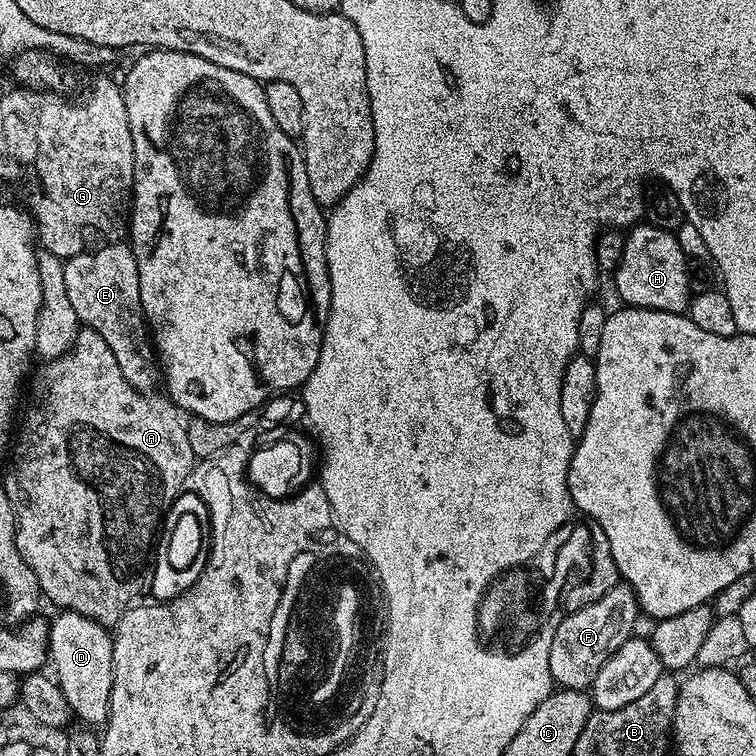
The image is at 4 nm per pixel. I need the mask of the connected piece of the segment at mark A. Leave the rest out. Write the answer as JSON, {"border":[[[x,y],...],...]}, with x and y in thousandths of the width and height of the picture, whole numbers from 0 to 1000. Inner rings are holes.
{"border":[[[107,433],[101,459],[94,466],[78,471],[74,476],[58,476],[54,483],[53,488],[46,488],[48,499],[46,492],[41,499],[42,525],[37,529],[37,546],[28,561],[25,557],[24,570],[13,593],[16,610],[12,611],[11,626],[3,635],[3,643],[19,669],[21,681],[21,721],[26,737],[40,749],[40,754],[45,754],[60,795],[75,799],[75,806],[102,810],[139,828],[152,828],[157,820],[164,819],[164,810],[176,795],[185,791],[179,788],[192,787],[205,753],[209,705],[222,673],[250,639],[257,604],[251,595],[246,550],[221,522],[206,524],[208,521],[184,519],[181,513],[172,511],[156,484],[156,474],[151,474],[151,468],[146,468],[146,458],[135,452],[135,442],[119,433]]]}

